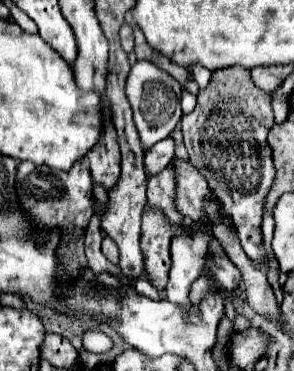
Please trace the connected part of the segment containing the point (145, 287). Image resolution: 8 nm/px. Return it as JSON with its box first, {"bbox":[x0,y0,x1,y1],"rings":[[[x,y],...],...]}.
{"bbox":[134,277,160,300],"rings":[[[140,277],[134,281],[134,288],[142,295],[145,295],[153,300],[160,300],[160,295],[156,288],[144,277]]]}

